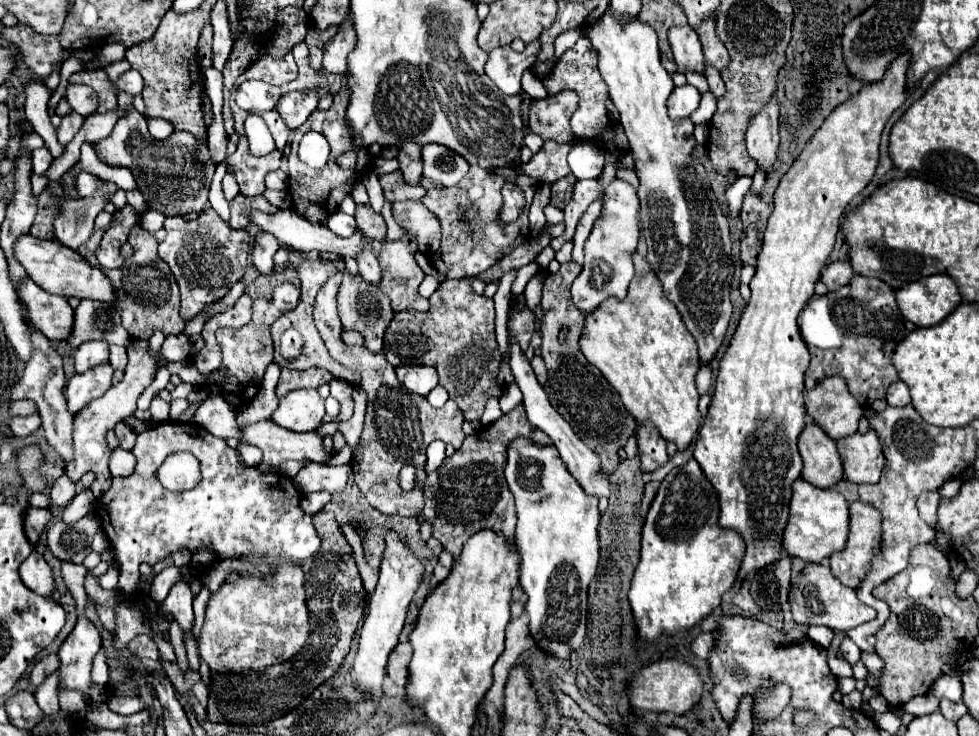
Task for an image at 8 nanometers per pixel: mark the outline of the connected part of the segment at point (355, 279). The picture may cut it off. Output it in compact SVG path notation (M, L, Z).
M346 268L342 270L342 274L344 274L344 278L338 288L338 296L336 296L342 326L346 330L348 328L358 330L366 340L366 348L378 352L378 350L382 350L382 336L384 336L390 320L394 318L394 312L390 308L390 298L380 290L380 286L368 284L360 276L350 276L350 272L346 272Z

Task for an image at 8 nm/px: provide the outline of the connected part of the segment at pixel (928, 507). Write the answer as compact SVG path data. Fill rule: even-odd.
M936 490L934 492L922 492L918 498L918 512L920 512L922 520L930 526L934 526L938 502L940 502L940 494Z

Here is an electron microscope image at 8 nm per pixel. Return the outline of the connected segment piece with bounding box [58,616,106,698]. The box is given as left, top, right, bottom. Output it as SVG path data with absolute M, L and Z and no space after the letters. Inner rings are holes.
M78 616L74 630L68 634L68 638L58 650L58 656L62 660L60 686L78 688L84 694L90 694L94 698L104 698L106 696L104 688L92 686L90 682L92 658L96 656L98 650L100 650L98 628L86 616Z

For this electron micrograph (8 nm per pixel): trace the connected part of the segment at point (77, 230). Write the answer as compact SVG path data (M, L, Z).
M52 182L48 186L62 200L60 214L54 222L56 240L72 250L78 250L78 246L84 244L86 238L90 236L94 228L94 218L98 216L100 210L104 210L104 206L110 202L110 196L118 190L118 186L114 182L104 182L92 196L80 200L64 200L58 182Z

